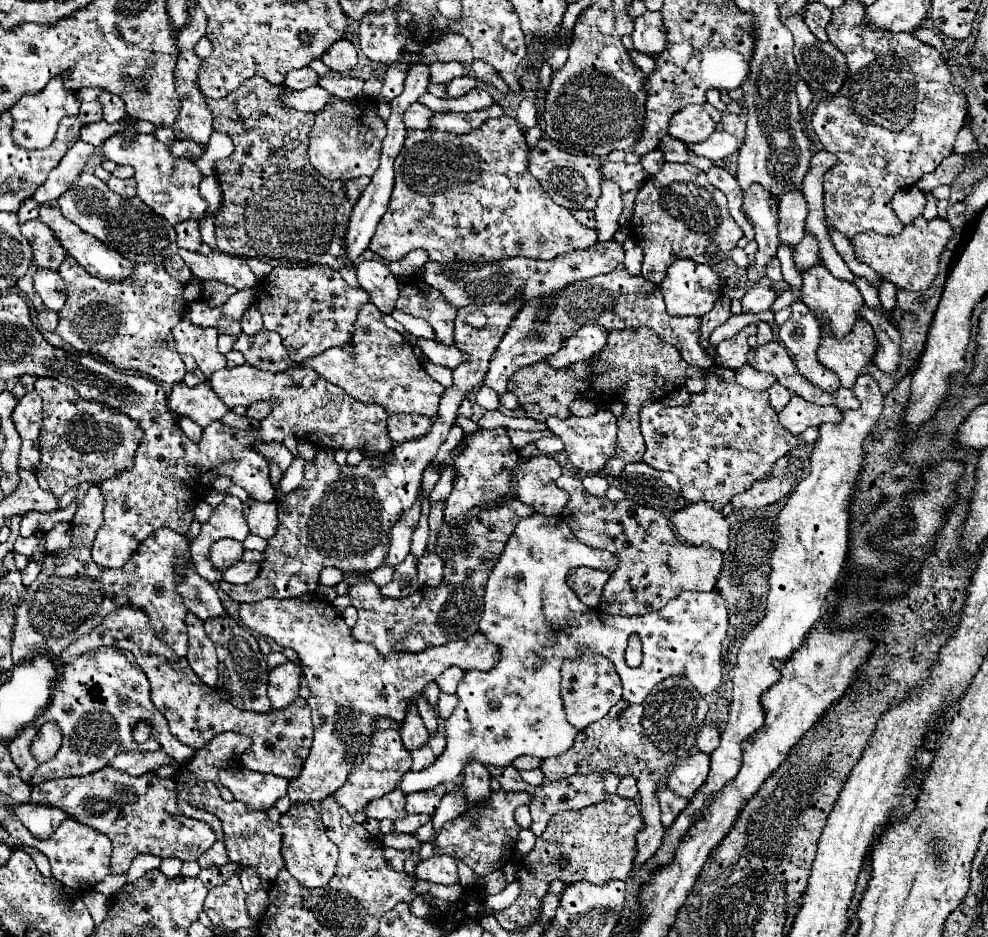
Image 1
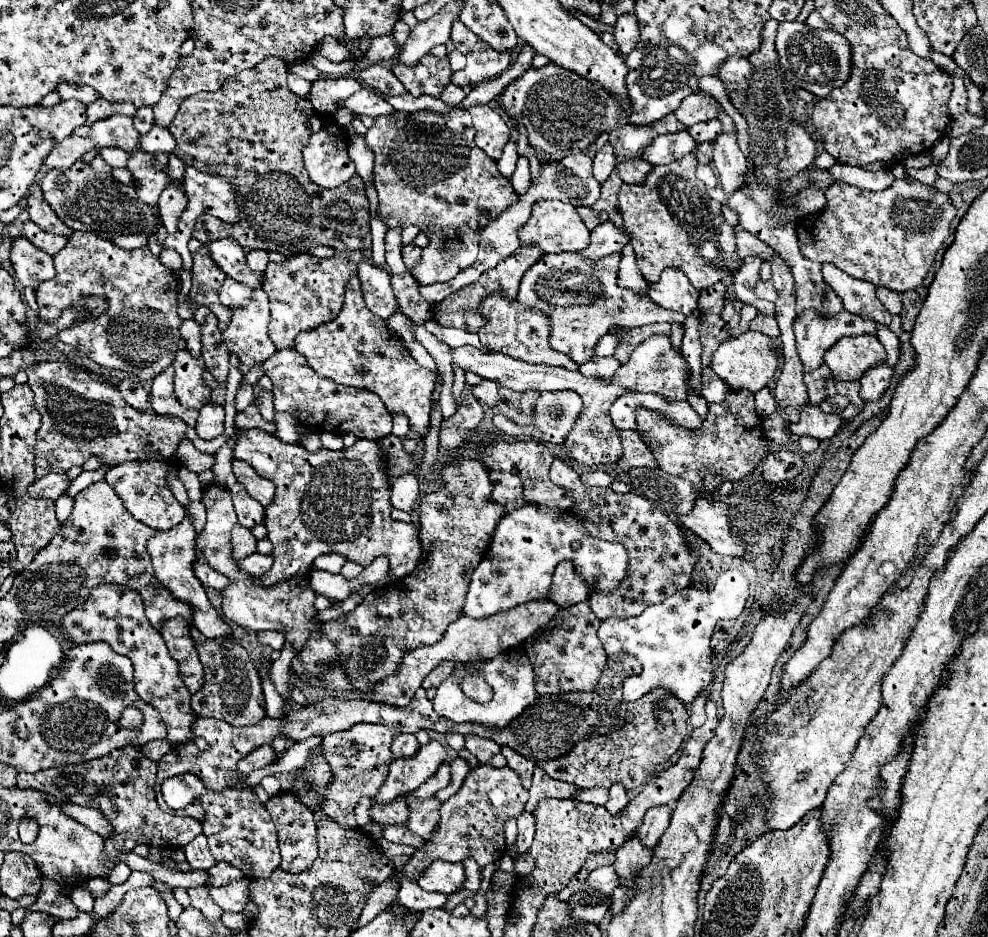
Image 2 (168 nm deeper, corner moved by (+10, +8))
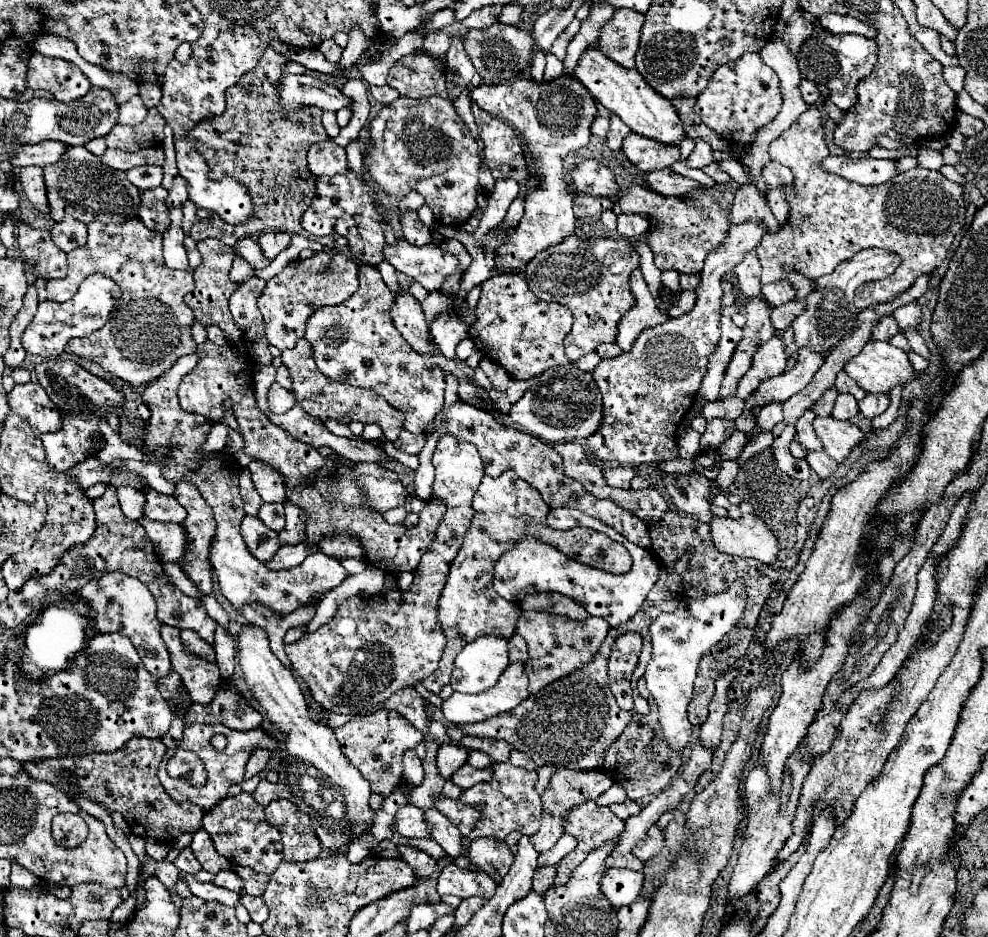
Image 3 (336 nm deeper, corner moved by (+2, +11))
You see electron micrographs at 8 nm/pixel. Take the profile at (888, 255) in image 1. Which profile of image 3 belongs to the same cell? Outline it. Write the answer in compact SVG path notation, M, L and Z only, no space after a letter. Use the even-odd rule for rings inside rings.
M809 108L803 112L789 130L785 130L779 138L775 138L769 146L771 160L785 164L793 172L793 184L787 184L783 188L785 200L789 202L789 222L779 228L777 232L769 232L761 244L757 246L757 256L763 268L761 282L779 282L781 280L781 266L791 266L797 272L805 274L807 278L819 278L837 268L839 262L845 262L853 258L857 252L865 248L885 248L901 258L901 264L897 270L877 282L869 282L861 286L855 294L855 306L863 310L865 306L879 304L881 300L893 300L893 296L899 296L905 292L905 288L913 286L913 280L921 276L921 272L933 272L947 256L947 250L955 238L955 234L965 224L965 200L963 200L963 188L955 182L949 182L945 176L941 176L937 170L925 170L925 168L913 168L903 174L897 174L887 184L879 186L859 186L853 182L847 182L835 174L827 174L821 170L821 160L827 158L829 148L823 138L823 126L821 126L821 112L817 108Z

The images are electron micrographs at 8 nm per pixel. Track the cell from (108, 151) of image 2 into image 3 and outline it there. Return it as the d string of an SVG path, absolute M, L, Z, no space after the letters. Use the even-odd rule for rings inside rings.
M151 108L145 122L139 126L125 126L125 124L115 124L113 132L109 132L109 136L105 136L107 140L107 148L119 148L119 150L127 150L127 152L137 152L143 148L151 148L151 146L161 146L165 134L167 122L165 118Z

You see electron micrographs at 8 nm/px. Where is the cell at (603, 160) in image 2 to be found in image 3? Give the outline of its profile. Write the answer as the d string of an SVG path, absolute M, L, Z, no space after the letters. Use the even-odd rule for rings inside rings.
M611 116L611 128L609 128L609 134L607 134L609 150L619 152L621 150L621 140L625 140L625 136L629 136L629 134L631 134L631 130L625 126L625 122L617 116Z

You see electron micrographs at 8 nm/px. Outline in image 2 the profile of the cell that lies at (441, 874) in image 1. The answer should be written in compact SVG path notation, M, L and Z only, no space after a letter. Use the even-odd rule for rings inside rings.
M437 859L437 863L433 863L433 867L429 867L429 871L425 871L425 875L421 875L419 879L421 889L445 895L463 889L463 883L465 883L463 863L445 863L441 859Z

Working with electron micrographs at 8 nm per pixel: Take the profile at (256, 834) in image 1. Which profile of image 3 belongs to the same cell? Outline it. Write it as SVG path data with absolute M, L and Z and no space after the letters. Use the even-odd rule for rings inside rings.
M247 792L227 796L213 810L209 810L203 818L203 830L211 834L217 852L235 866L249 866L255 872L273 874L283 860L283 844L277 828L267 824L265 808L261 808L257 800Z

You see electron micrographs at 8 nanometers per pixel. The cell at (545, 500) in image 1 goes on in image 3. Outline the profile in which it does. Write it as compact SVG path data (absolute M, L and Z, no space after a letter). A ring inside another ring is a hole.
M457 402L455 406L451 406L445 412L445 420L449 422L449 428L447 428L449 434L453 434L459 440L473 442L477 446L477 450L479 450L479 454L485 462L485 472L489 476L499 476L505 470L515 470L523 480L527 480L533 488L539 490L539 494L543 496L547 506L551 506L551 508L561 508L561 506L577 508L577 510L609 524L611 528L615 528L619 534L623 534L633 544L637 544L641 548L651 546L649 528L645 528L645 522L639 520L633 512L617 506L611 500L595 498L579 482L573 482L571 478L567 478L563 474L561 456L545 440L535 438L535 436L531 436L527 432L521 432L517 428L505 426L505 424L497 422L487 408L477 408L473 404L465 404L465 402Z

